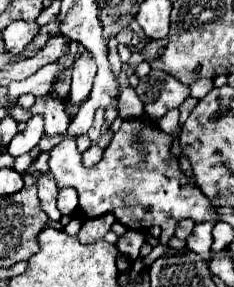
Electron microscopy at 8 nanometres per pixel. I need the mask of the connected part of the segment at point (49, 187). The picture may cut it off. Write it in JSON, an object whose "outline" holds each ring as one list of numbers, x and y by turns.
{"outline":[[42,174,38,180,42,180,38,184,38,198,40,198,40,204,42,204,42,210,46,212,46,216,50,220,60,220,62,214,56,206,56,196,58,196,58,186,54,182,50,182,50,178,46,174]]}

